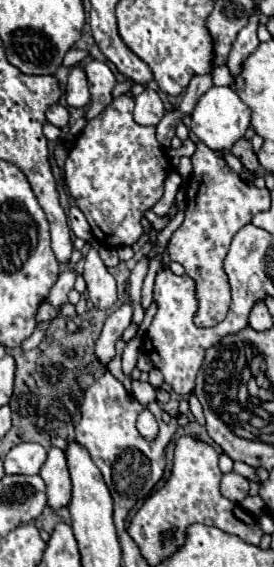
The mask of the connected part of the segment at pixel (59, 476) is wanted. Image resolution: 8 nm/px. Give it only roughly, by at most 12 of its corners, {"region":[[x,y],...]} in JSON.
{"region":[[49,449],[39,475],[47,505],[55,511],[71,501],[71,479],[61,449]]}

